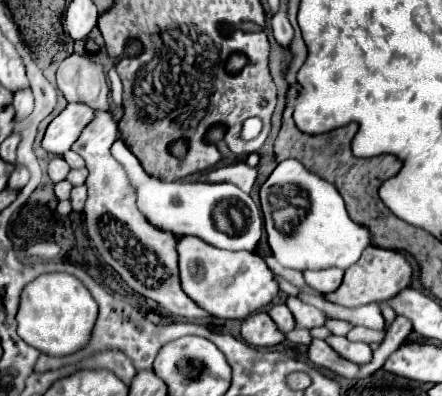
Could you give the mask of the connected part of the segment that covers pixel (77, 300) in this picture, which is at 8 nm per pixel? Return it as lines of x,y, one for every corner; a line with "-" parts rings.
72,274
38,276
22,292
18,308
18,336
48,356
70,356
88,346
98,320
98,304
88,288

